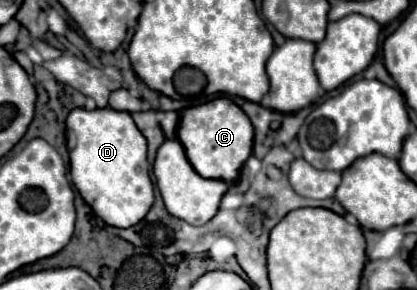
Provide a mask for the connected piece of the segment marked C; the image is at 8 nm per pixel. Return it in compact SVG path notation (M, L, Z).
M218 97L198 107L184 109L180 113L178 139L188 153L192 167L208 179L220 179L226 183L240 181L240 169L246 159L252 155L254 145L254 127L246 113L226 97Z

